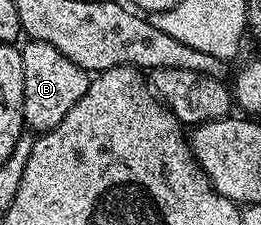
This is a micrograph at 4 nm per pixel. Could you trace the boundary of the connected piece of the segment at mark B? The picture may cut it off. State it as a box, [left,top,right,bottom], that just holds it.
[20,41,91,132]

